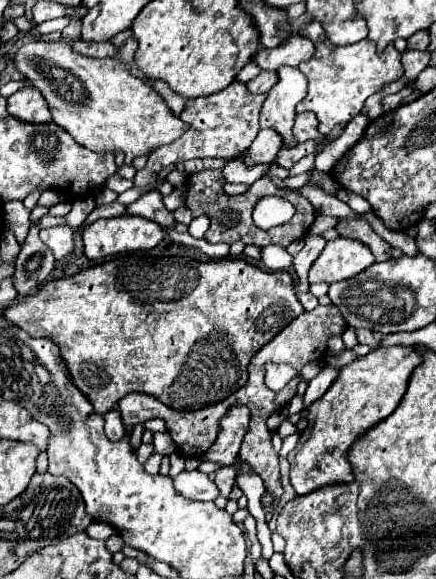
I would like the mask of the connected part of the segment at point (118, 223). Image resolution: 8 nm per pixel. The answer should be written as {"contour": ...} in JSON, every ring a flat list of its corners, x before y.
{"contour":[[130,215,114,217,114,219,98,219,92,225,88,225,82,233,84,241,84,255,88,259,102,259,106,255,120,255,123,253,138,253,151,250,164,239,164,229,158,227,158,223,148,219,138,219]]}

